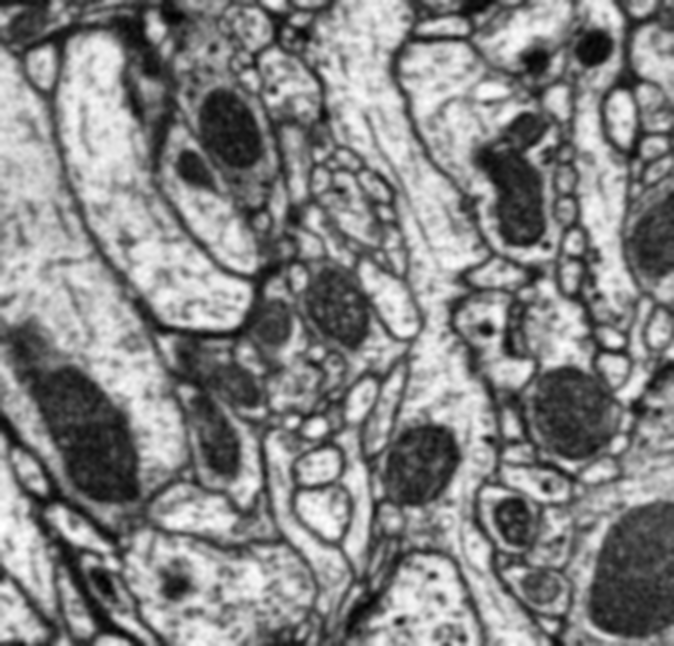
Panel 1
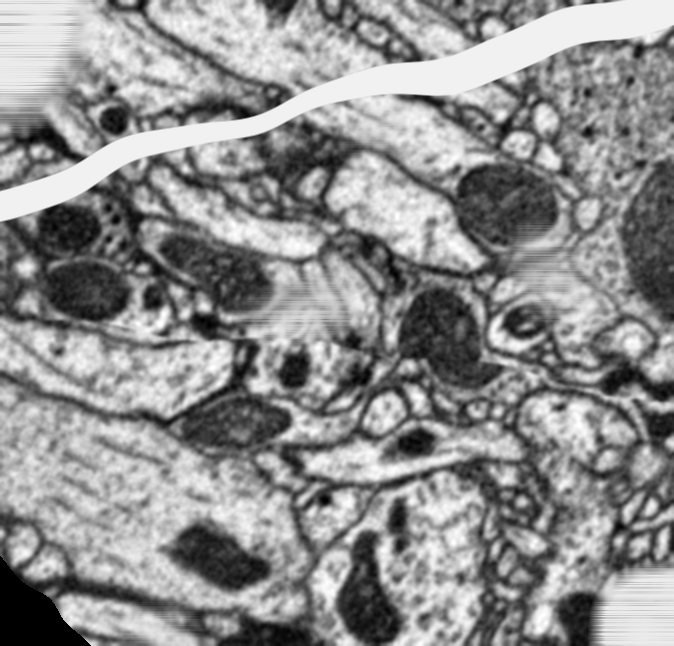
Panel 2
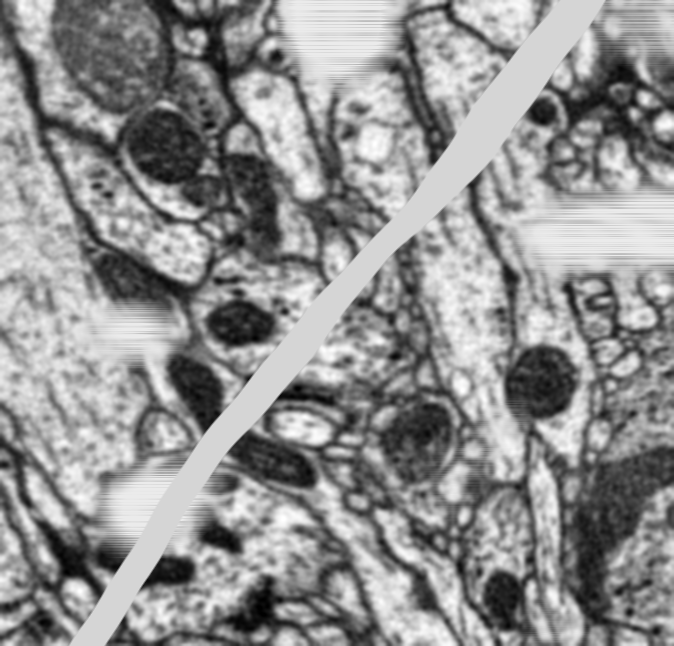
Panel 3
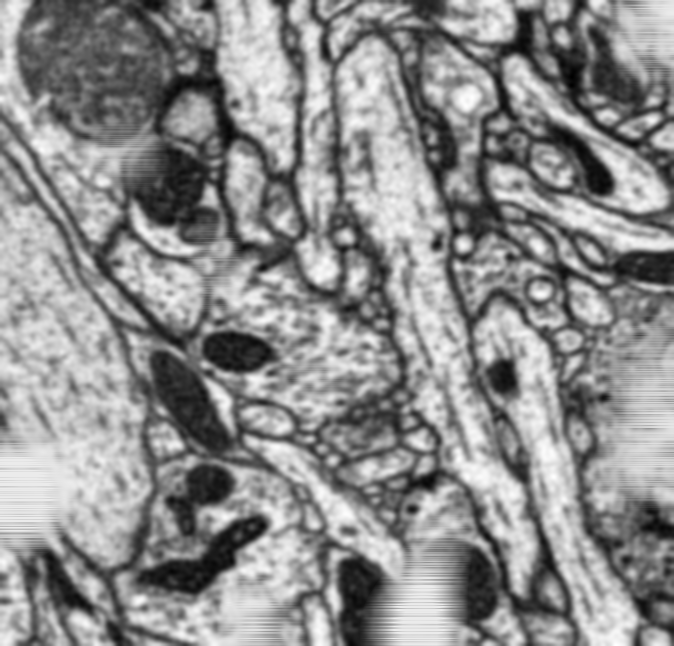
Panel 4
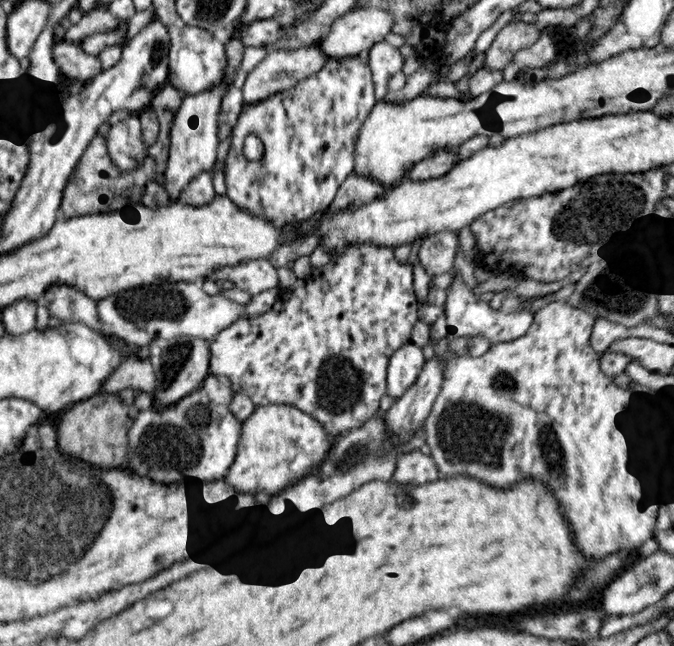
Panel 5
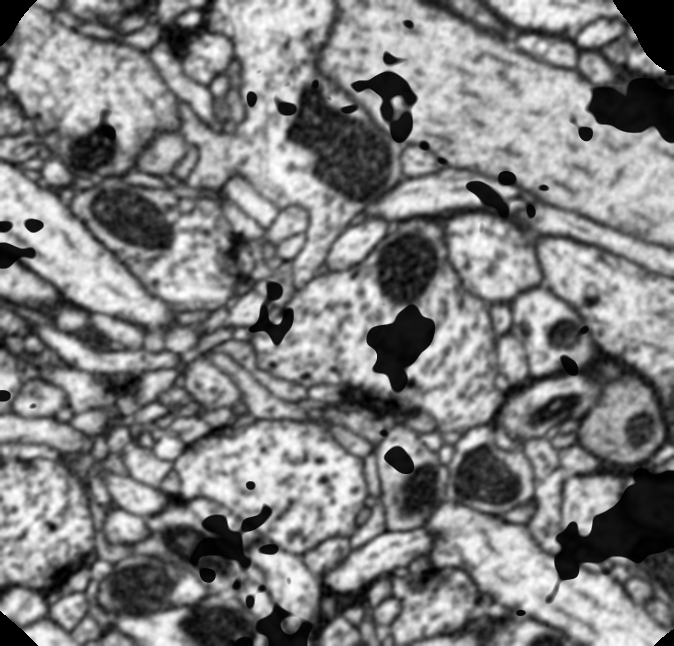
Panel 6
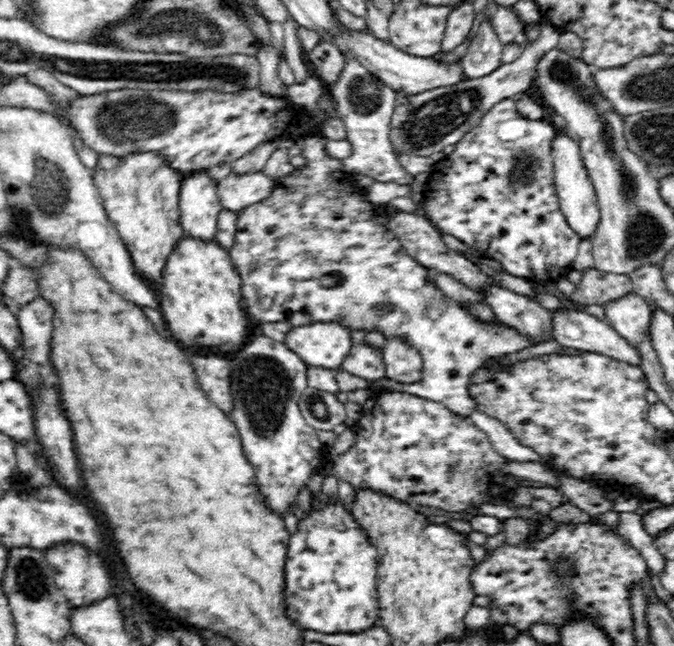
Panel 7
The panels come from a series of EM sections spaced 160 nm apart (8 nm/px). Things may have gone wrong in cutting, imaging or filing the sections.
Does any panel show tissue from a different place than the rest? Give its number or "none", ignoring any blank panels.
none

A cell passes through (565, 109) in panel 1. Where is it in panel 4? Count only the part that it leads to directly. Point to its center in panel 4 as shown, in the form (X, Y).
(489, 15)

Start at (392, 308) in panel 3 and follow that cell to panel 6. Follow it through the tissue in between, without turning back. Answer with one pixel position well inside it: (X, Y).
(412, 481)

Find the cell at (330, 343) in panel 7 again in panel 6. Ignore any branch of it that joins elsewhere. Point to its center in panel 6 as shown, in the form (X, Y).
(351, 248)

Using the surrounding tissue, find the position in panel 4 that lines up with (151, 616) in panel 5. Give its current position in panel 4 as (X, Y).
(1, 183)

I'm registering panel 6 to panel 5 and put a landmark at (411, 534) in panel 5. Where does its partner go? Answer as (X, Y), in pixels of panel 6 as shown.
(470, 112)

